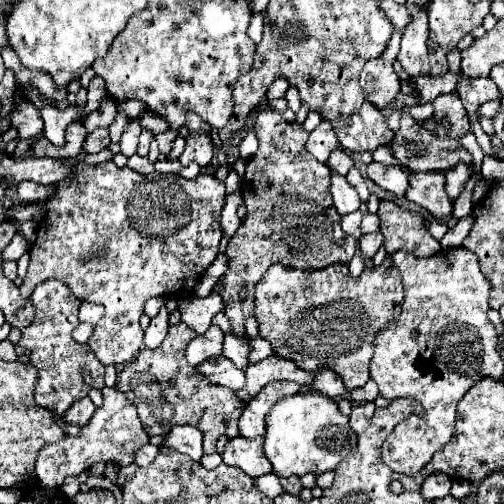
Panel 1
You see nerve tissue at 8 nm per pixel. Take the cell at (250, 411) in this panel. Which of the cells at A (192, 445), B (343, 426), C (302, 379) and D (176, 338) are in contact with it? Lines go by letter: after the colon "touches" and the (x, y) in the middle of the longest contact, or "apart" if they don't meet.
A: apart
B: touches (274, 406)
C: touches (274, 381)
D: touches (238, 419)

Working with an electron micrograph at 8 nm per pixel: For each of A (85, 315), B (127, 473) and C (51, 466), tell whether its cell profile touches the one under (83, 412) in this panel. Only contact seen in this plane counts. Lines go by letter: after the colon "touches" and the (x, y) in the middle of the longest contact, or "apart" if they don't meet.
A: apart
B: apart
C: touches (90, 418)

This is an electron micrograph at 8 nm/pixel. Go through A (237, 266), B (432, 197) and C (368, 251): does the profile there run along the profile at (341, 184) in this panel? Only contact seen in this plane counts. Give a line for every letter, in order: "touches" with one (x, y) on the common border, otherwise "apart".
A: touches (330, 195)
B: apart
C: apart

